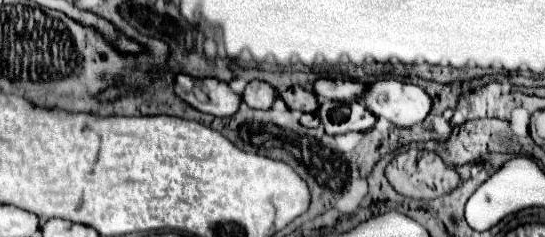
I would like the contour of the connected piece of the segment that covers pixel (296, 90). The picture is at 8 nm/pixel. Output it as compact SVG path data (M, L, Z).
M291 87L285 93L279 93L279 97L285 99L291 109L299 109L299 111L307 111L307 113L315 113L319 109L317 95L305 87Z

